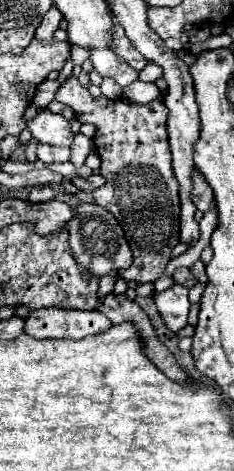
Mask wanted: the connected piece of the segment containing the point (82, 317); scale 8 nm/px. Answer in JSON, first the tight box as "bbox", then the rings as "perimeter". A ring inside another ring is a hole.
{"bbox":[24,307,112,339],"perimeter":[[[58,307],[30,311],[24,321],[24,333],[36,339],[84,339],[112,327],[108,317],[100,311],[76,311]]]}

